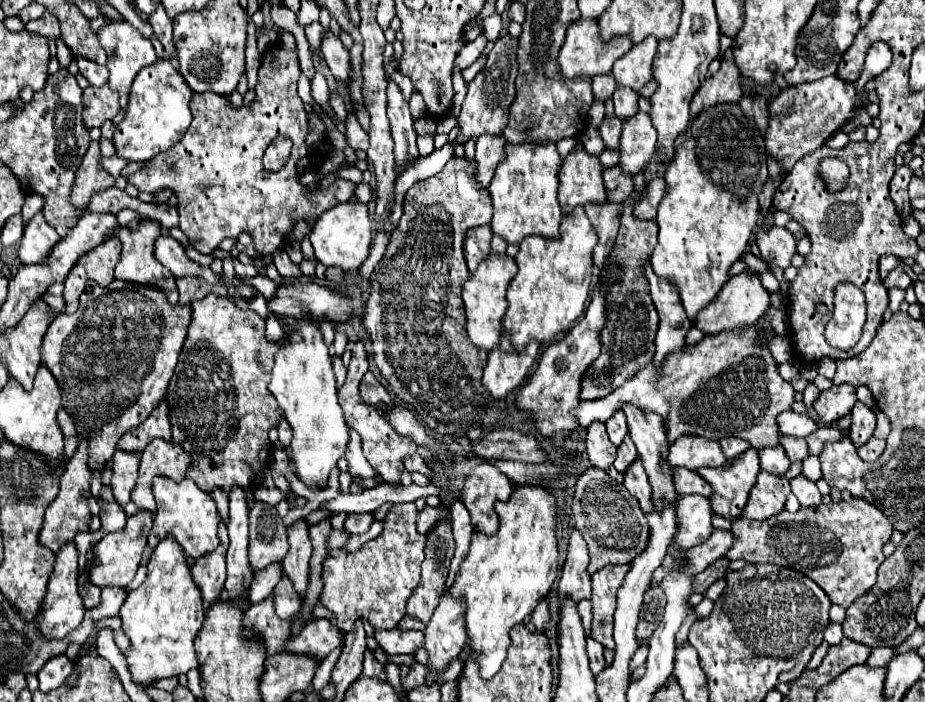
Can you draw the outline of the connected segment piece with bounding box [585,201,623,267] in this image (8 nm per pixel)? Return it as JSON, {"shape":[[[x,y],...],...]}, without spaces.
{"shape":[[[603,201],[603,205],[595,205],[595,203],[585,205],[585,211],[587,211],[587,217],[593,223],[597,235],[599,235],[599,243],[593,251],[593,261],[597,267],[603,267],[607,255],[613,249],[617,231],[619,231],[619,217],[621,217],[623,205]]]}

